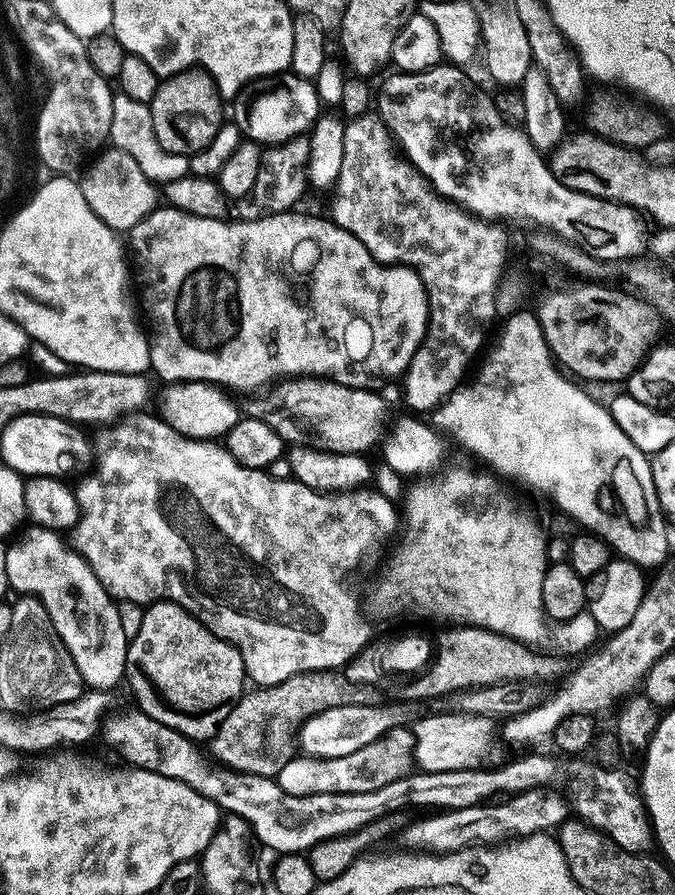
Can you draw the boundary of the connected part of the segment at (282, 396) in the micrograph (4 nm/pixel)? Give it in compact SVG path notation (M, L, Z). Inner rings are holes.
M293 376L273 383L263 394L253 395L256 397L249 402L247 415L266 422L292 446L305 444L323 452L368 454L375 444L377 447L385 427L384 400L378 393L371 388L347 388L330 378Z

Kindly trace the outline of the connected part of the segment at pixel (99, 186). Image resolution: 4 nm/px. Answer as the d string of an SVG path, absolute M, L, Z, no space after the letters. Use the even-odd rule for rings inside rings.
M110 146L103 149L92 161L92 166L87 170L84 178L80 180L83 196L86 198L87 205L115 232L128 232L142 218L152 211L155 211L157 203L153 202L152 194L157 190L155 183L150 181L142 173L141 167L130 154L126 154L122 149Z

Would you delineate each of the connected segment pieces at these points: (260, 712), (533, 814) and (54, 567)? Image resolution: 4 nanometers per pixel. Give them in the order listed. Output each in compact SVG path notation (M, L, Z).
M339 669L304 671L291 675L284 682L258 686L241 695L239 702L210 741L211 755L236 772L275 778L283 766L293 759L298 750L300 726L322 710L335 706L372 706L383 703L384 696L373 683L354 683Z
M551 787L531 788L507 797L505 804L485 802L469 808L453 808L430 814L426 820L415 819L404 829L403 839L408 839L407 847L412 850L431 850L433 853L457 852L460 848L476 845L491 846L507 842L521 836L533 836L536 832L559 829L570 816L570 804L563 800Z
M28 526L11 543L7 545L6 554L6 578L9 589L13 593L16 591L16 594L36 596L43 602L50 614L50 622L54 630L62 638L66 650L70 650L89 689L112 690L119 680L121 683L125 679L124 667L129 641L126 638L126 630L122 630L122 618L117 601L102 586L102 582L98 582L94 570L90 570L88 563L69 547L61 533L53 532L50 528Z

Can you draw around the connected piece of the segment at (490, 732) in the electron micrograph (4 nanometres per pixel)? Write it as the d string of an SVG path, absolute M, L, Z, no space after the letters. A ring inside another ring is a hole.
M436 712L433 716L417 719L414 724L414 760L421 772L441 772L442 770L466 770L482 768L492 756L496 744L497 721L491 716L475 716L469 712Z

